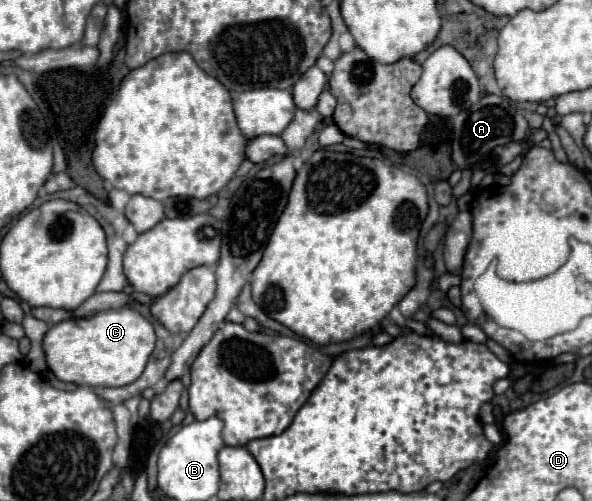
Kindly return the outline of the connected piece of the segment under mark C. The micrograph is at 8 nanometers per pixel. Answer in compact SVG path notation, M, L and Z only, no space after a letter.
M124 305L96 313L90 319L64 319L44 335L46 363L60 381L86 387L130 385L144 371L156 345L152 323L136 309Z

